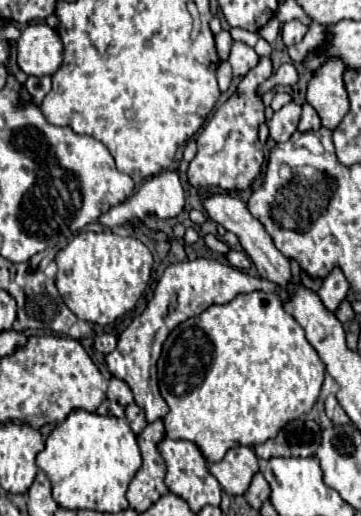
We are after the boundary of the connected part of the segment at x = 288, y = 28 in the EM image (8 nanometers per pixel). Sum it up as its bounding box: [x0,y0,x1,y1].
[282,20,308,46]

